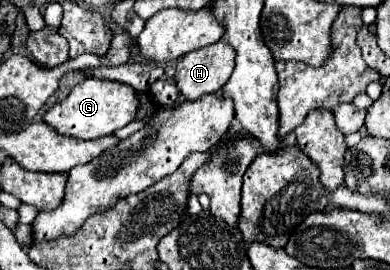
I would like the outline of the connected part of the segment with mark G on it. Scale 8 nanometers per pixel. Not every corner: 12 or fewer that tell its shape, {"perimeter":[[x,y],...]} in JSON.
{"perimeter":[[81,80],[43,122],[95,140],[135,118],[131,86]]}

